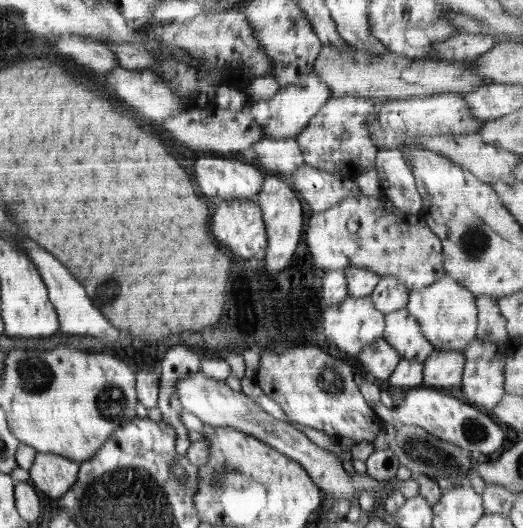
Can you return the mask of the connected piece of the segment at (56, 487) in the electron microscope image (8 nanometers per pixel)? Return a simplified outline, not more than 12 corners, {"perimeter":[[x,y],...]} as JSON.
{"perimeter":[[37,453],[30,482],[52,499],[76,483],[79,464]]}

